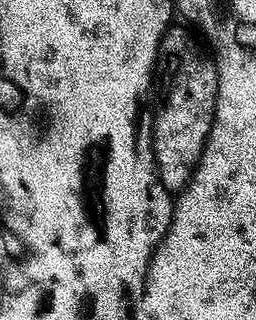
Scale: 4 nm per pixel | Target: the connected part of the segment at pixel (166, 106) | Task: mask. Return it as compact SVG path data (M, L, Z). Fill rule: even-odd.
M170 27L157 51L155 76L159 81L159 92L161 88L161 109L157 112L157 121L151 124L157 177L170 194L184 192L201 164L215 122L221 81L217 61L205 57L202 41L188 27L177 27Z

